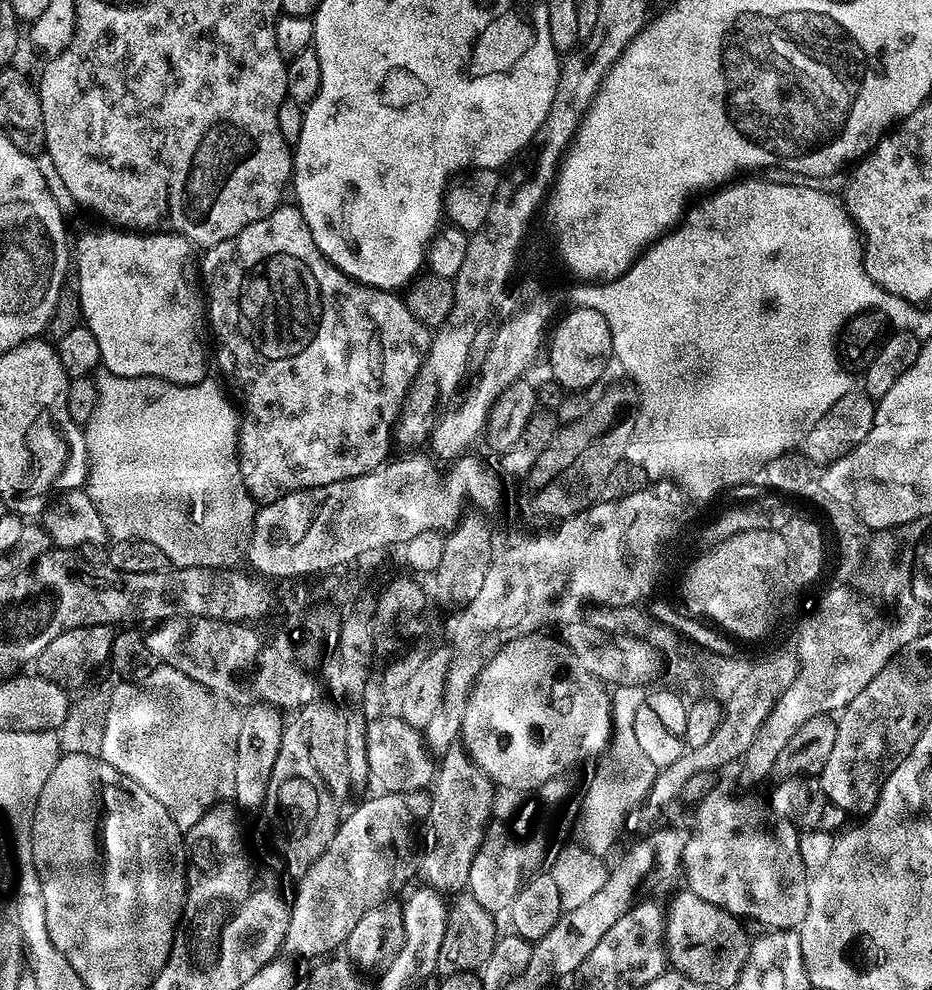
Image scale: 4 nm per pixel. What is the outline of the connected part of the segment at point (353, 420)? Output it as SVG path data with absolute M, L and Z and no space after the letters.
M295 206L274 209L270 214L266 214L266 218L250 222L246 230L234 234L234 238L226 238L226 242L218 242L203 255L204 257L201 260L199 257L198 260L198 276L206 293L206 320L210 325L211 335L212 332L216 335L214 364L215 367L216 364L220 367L221 374L240 391L241 398L248 403L248 413L243 413L240 425L238 455L246 487L253 497L260 502L276 500L288 492L358 478L381 467L389 459L388 451L392 448L392 440L394 444L394 429L396 421L400 419L404 399L408 396L408 387L418 374L420 362L428 350L429 329L411 313L399 295L388 290L369 288L367 284L359 284L332 265L318 250L310 234L310 226L306 226L306 218L302 218L299 208Z

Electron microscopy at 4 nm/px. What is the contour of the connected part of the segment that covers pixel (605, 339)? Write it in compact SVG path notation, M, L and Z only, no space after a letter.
M576 306L573 312L566 313L560 321L558 320L555 321L546 344L546 362L554 370L554 378L560 383L561 389L591 389L596 386L592 384L599 382L600 375L612 356L610 326L606 318L598 314L598 310L590 310L583 306Z

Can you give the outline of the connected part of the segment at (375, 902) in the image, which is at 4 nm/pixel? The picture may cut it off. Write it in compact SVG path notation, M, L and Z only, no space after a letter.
M421 790L419 792L385 792L381 791L380 796L376 796L373 800L364 801L360 808L356 808L352 813L349 811L347 815L341 819L339 828L336 829L334 838L330 842L330 846L326 846L326 850L322 855L313 862L304 875L299 877L298 883L300 884L296 888L296 897L291 897L290 911L288 914L288 925L286 926L286 934L284 935L284 943L282 945L283 951L289 957L292 956L320 956L325 954L332 954L335 948L339 949L344 943L344 939L350 934L350 930L354 930L354 926L358 926L358 918L362 918L362 914L366 914L370 910L379 908L381 904L386 900L393 899L397 895L396 891L411 878L412 872L414 876L414 856L412 860L412 831L417 828L418 825L427 817L428 811L432 808L432 797L427 791Z

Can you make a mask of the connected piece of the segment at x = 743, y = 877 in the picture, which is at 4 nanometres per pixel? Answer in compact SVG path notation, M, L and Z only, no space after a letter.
M713 795L711 798L703 801L695 809L696 812L696 829L690 832L687 840L682 845L682 872L684 868L684 876L688 879L686 884L687 891L698 894L698 898L702 898L706 902L710 902L714 906L718 906L722 910L729 912L731 916L743 918L745 921L757 920L760 924L765 924L768 930L792 930L800 925L802 918L806 914L806 902L808 901L808 882L810 872L804 867L802 858L799 854L799 836L800 832L787 819L779 819L766 810L765 805L760 805L758 801L751 800L748 796L719 796Z

